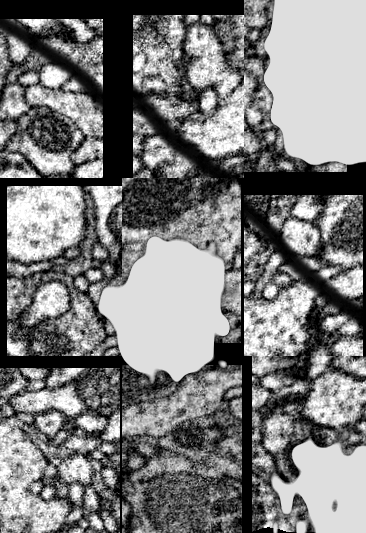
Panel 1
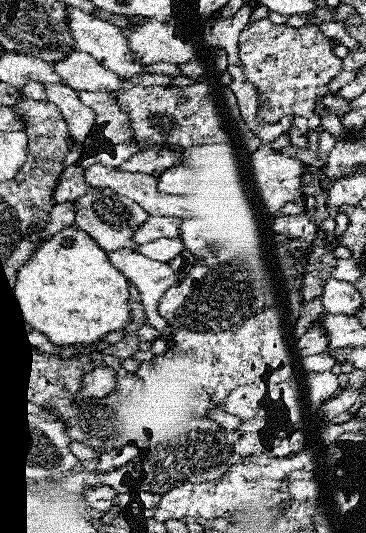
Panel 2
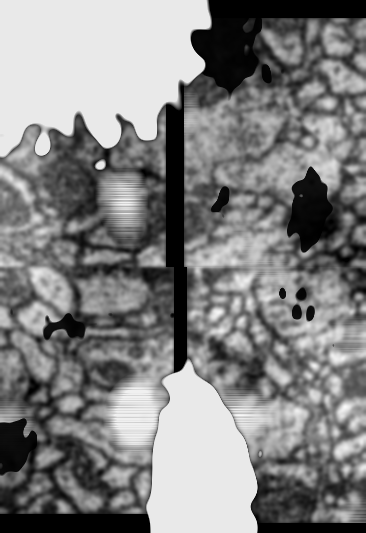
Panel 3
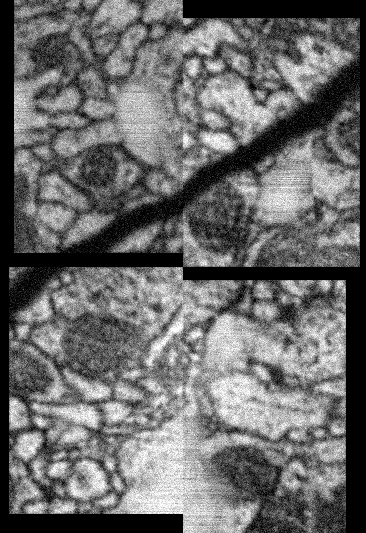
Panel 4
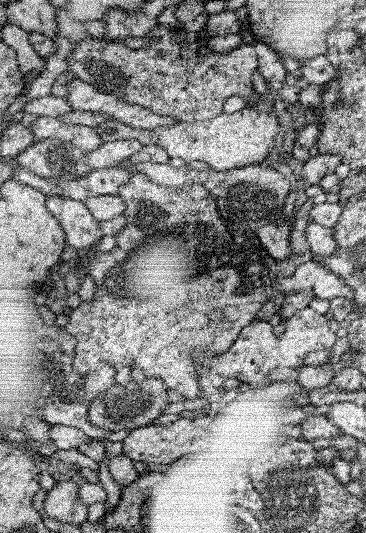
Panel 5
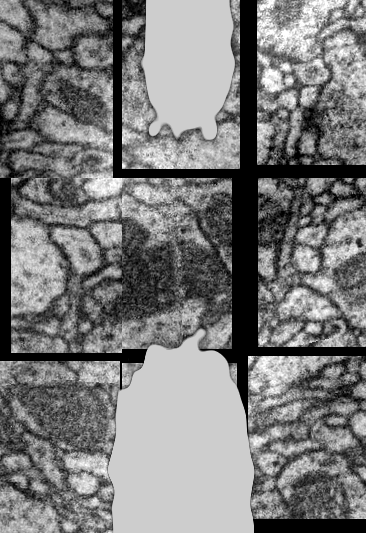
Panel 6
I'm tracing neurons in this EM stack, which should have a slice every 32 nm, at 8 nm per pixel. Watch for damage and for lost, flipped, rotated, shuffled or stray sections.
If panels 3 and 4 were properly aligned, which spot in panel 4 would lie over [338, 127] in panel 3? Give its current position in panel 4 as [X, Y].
[206, 92]

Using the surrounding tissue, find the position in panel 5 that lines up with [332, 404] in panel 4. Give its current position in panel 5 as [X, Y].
[164, 135]

